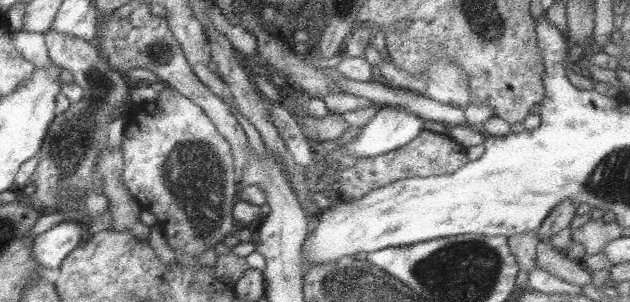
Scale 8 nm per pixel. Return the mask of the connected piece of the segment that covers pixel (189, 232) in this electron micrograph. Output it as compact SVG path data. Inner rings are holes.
M158 88L154 100L129 106L123 117L121 182L141 210L154 214L157 223L166 229L170 250L180 250L186 256L198 256L204 250L214 248L225 236L235 234L238 225L231 215L231 208L238 192L231 148L202 109L176 90Z

